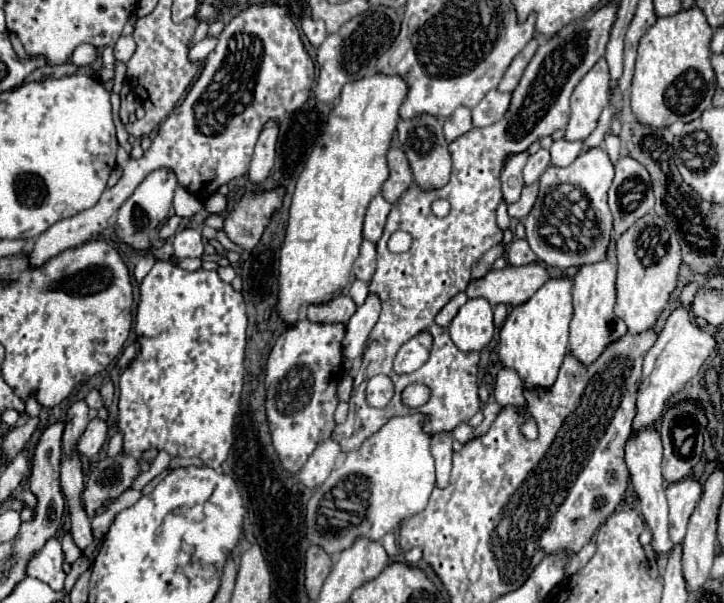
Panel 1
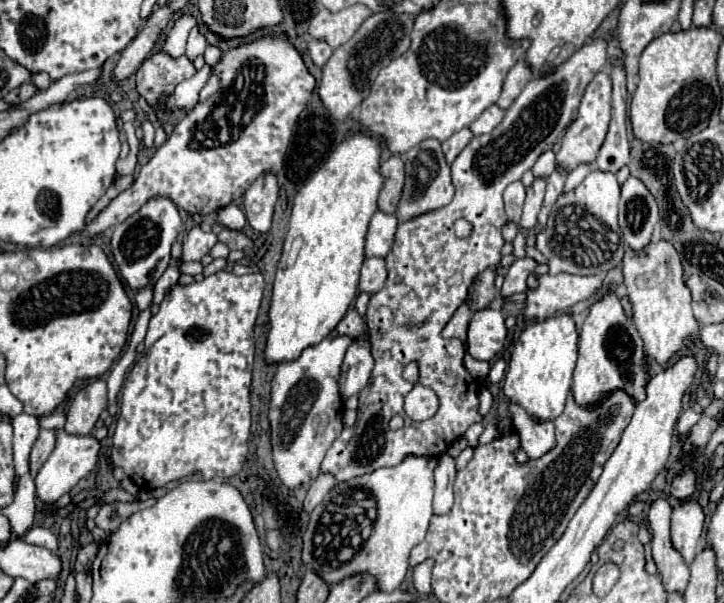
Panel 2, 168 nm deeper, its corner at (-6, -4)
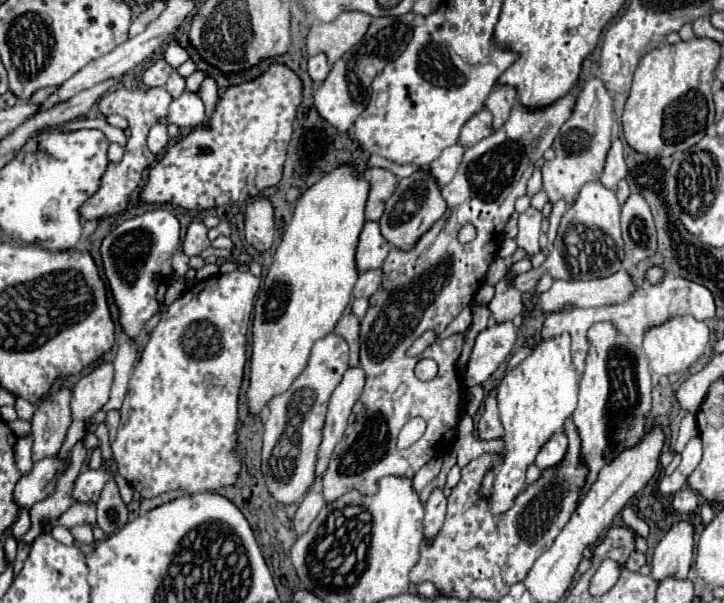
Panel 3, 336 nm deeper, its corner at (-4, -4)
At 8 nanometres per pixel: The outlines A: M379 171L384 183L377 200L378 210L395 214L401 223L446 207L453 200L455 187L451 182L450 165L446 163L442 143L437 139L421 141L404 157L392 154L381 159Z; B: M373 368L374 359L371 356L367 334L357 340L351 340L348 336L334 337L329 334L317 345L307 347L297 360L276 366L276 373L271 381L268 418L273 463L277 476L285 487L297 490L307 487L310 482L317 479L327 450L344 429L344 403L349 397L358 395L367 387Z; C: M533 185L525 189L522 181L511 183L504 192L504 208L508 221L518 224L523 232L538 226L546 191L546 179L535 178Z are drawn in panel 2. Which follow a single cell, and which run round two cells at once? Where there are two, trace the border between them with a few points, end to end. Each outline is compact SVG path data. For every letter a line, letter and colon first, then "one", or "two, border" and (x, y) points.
A: two, border (403, 157), (404, 180), (395, 213)
B: two, border (353, 340), (345, 351), (338, 379), (338, 394), (343, 403)
C: two, border (526, 189), (523, 206), (518, 223)

